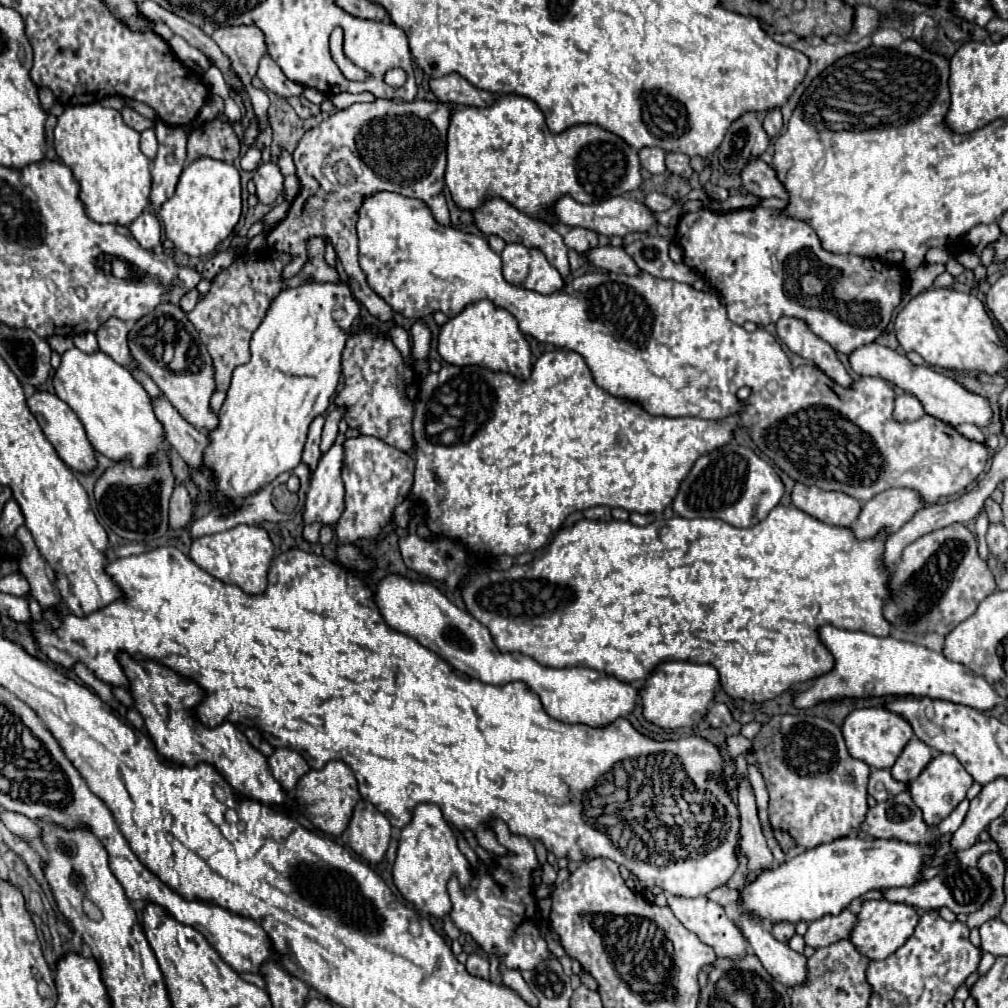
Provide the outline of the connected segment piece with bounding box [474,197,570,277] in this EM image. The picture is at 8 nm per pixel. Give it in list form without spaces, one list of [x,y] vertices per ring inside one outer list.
[[[490,199],[486,201],[480,209],[474,211],[474,219],[476,219],[476,225],[482,233],[486,235],[500,235],[506,243],[522,243],[526,247],[534,247],[534,249],[540,249],[546,259],[558,269],[558,273],[562,277],[568,277],[570,275],[570,265],[568,265],[568,247],[564,245],[562,241],[562,235],[548,223],[542,223],[534,217],[526,217],[526,213],[518,211],[516,207],[512,207],[510,203],[506,203],[504,199]]]

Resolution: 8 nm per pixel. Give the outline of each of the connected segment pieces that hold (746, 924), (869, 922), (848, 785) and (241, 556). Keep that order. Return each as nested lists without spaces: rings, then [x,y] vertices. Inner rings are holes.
[[[742,915],[740,929],[744,937],[748,939],[754,955],[760,959],[764,969],[782,985],[786,987],[798,987],[806,983],[808,967],[806,957],[792,951],[788,943],[776,941],[770,931],[764,931],[760,925],[760,919]]]
[[[864,901],[860,913],[856,915],[856,925],[850,931],[850,941],[868,959],[886,959],[890,957],[912,933],[918,925],[918,913],[914,907],[906,903],[892,903],[892,901]]]
[[[776,715],[772,717],[754,739],[754,757],[760,763],[760,773],[764,775],[766,789],[770,793],[770,825],[776,831],[786,831],[796,841],[796,847],[812,849],[820,843],[830,843],[838,837],[858,833],[868,811],[868,777],[870,767],[848,755],[844,737],[838,725],[828,719],[810,715]]]
[[[238,525],[222,533],[194,539],[190,547],[190,557],[198,567],[214,575],[216,579],[238,585],[248,595],[258,595],[266,589],[266,583],[268,583],[266,577],[268,577],[270,561],[274,557],[274,545],[262,527]]]

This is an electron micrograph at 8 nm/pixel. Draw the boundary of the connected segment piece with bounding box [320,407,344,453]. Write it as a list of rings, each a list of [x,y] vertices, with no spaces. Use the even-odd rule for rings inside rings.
[[[336,407],[332,413],[328,413],[326,417],[326,425],[324,425],[324,431],[322,431],[322,443],[320,443],[320,451],[326,453],[334,441],[336,441],[336,435],[338,435],[338,421],[344,417],[344,411],[342,407]]]

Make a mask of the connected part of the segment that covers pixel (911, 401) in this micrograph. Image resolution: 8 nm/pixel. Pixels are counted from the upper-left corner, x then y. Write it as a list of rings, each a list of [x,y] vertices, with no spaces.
[[[904,393],[904,395],[900,395],[900,397],[896,399],[894,417],[896,417],[898,421],[916,421],[916,419],[920,419],[924,413],[926,413],[926,411],[924,411],[922,403],[920,403],[914,395]]]

